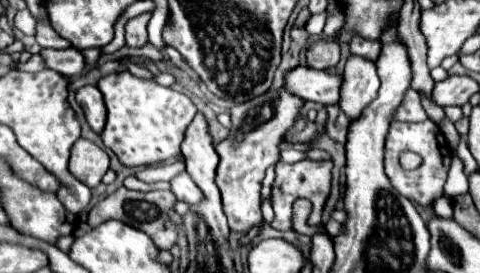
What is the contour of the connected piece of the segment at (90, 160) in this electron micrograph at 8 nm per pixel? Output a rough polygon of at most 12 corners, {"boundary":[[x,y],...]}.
{"boundary":[[87,139],[71,149],[69,171],[97,187],[109,155]]}

